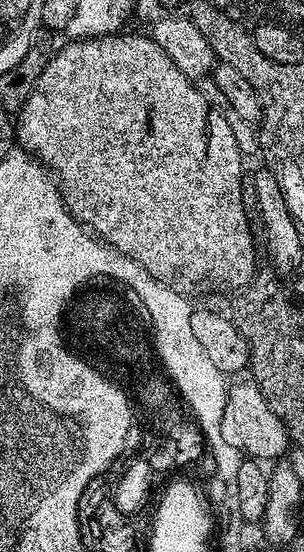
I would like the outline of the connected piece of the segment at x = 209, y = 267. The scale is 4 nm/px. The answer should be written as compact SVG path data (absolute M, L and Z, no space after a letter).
M119 32L114 34L104 35L95 38L80 38L77 40L70 40L63 50L58 50L47 61L46 67L40 72L40 76L36 80L36 84L32 88L32 92L28 96L26 103L22 105L22 109L16 118L16 138L19 143L27 151L36 152L37 157L52 171L60 189L63 198L66 200L66 205L70 207L71 214L78 219L79 222L85 224L97 237L101 238L103 242L114 247L119 254L126 254L132 260L138 262L139 267L145 273L152 275L156 280L160 280L164 285L171 286L180 294L187 296L193 295L193 290L238 290L250 286L254 281L255 264L254 264L254 242L252 232L250 231L251 219L246 216L246 206L242 203L242 161L244 155L241 148L236 144L236 136L232 132L232 124L226 118L225 113L216 107L210 106L210 102L197 90L195 83L188 76L184 76L184 72L180 72L180 68L176 68L176 64L172 60L172 56L168 56L168 52L164 52L164 48L160 48L160 44L154 41L153 37L142 34L126 34L127 32Z

